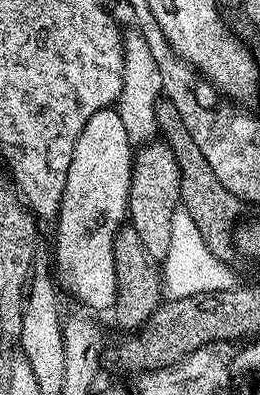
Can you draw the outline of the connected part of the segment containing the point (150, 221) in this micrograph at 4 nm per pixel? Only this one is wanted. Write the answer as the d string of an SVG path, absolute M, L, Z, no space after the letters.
M148 142L133 156L131 169L131 195L127 198L129 226L137 230L141 246L150 254L152 260L162 262L169 254L173 242L173 214L181 207L181 170L173 150L162 142Z

